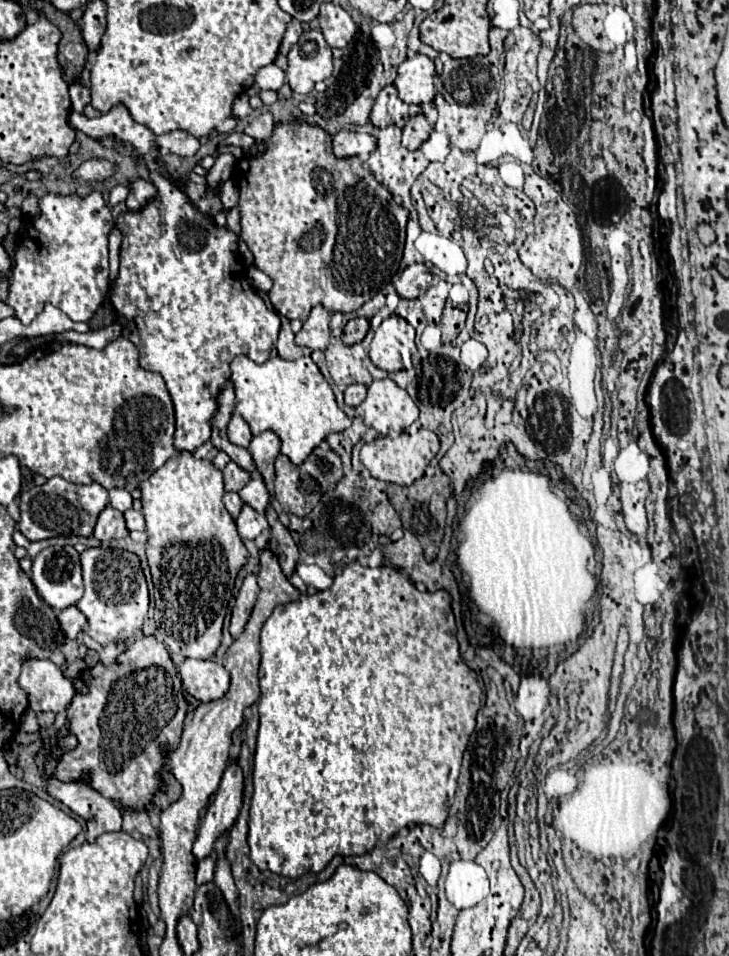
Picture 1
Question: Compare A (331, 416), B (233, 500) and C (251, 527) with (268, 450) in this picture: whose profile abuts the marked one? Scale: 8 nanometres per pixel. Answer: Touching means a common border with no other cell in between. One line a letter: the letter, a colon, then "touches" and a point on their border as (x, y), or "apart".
A: touches (275, 434)
B: apart
C: apart

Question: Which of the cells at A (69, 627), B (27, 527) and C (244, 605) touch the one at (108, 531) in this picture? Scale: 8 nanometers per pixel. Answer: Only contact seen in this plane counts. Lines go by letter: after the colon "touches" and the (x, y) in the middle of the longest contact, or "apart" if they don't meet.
A: apart
B: touches (96, 519)
C: apart

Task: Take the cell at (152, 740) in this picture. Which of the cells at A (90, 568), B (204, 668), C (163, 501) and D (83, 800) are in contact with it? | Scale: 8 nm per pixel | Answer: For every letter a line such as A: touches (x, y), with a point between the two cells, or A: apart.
A: touches (131, 643)
B: touches (180, 680)
C: touches (162, 643)
D: touches (92, 787)

